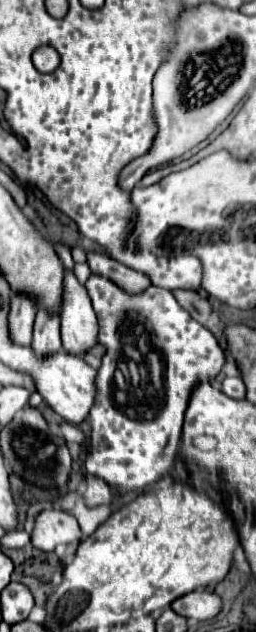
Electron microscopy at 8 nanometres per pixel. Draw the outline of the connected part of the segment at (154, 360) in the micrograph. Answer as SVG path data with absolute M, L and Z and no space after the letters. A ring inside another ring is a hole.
M91 274L87 284L85 284L87 292L89 292L89 298L93 302L93 308L97 312L97 320L99 320L99 344L107 346L107 354L103 356L103 362L101 362L101 368L99 368L99 374L97 374L97 402L91 410L91 440L89 440L89 474L97 476L99 480L107 482L107 486L111 486L121 498L117 500L119 504L121 502L127 502L129 498L125 496L131 496L129 492L137 492L141 494L145 488L157 484L159 480L163 480L163 476L169 476L169 472L173 470L173 466L177 464L177 448L179 448L179 442L181 442L181 426L183 426L183 416L185 416L185 410L187 410L187 404L189 404L189 398L191 398L191 392L195 390L197 384L201 382L211 382L225 366L225 352L223 348L219 346L217 338L213 336L211 330L207 330L205 326L201 326L197 320L193 320L189 316L189 312L185 312L175 296L169 292L169 290L163 290L159 286L149 286L147 292L143 294L137 294L137 296L129 296L129 294L123 294L123 290L119 290L113 282L109 282L107 278L103 276L97 276L97 274ZM107 462L119 462L123 464L123 470L121 470L121 476L115 476L115 478L101 478L101 466L107 464Z

